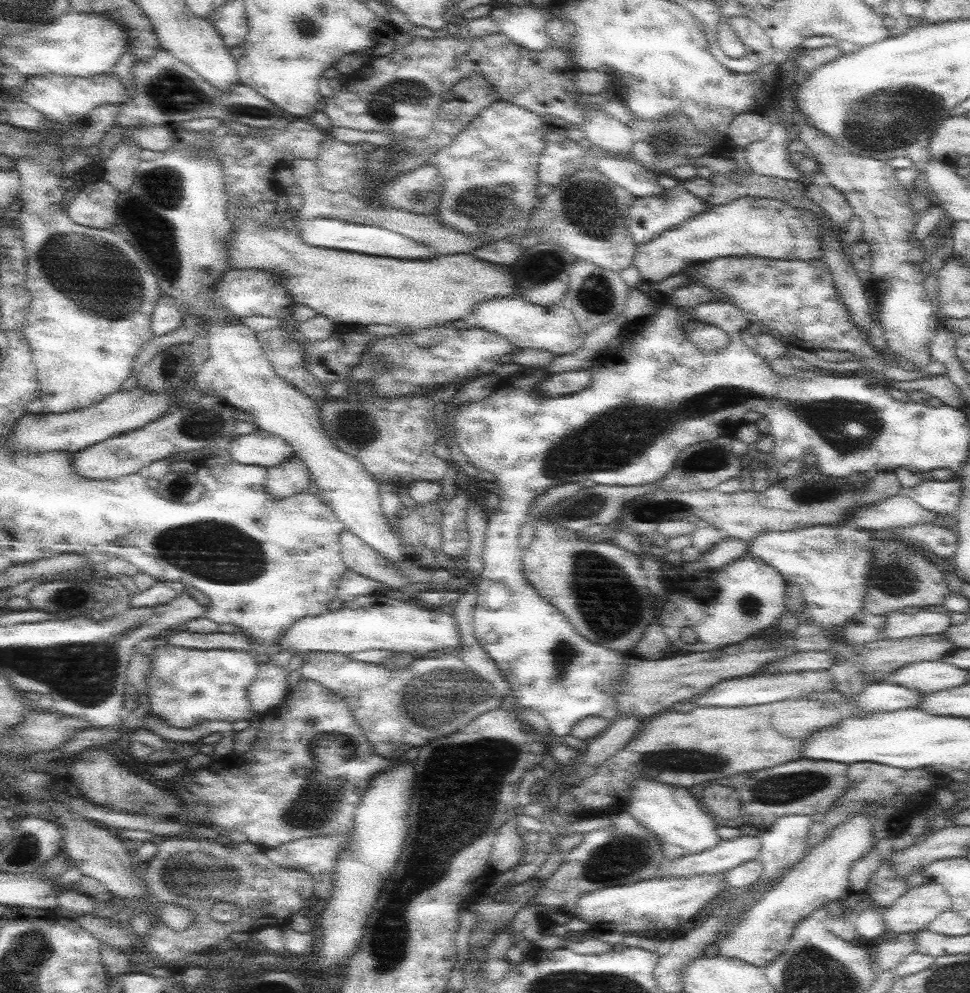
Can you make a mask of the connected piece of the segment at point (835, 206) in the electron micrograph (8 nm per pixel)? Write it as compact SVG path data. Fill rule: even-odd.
M814 183L809 184L806 187L806 194L812 202L822 207L835 222L836 226L840 228L846 226L846 223L855 213L844 194L830 183L824 186Z

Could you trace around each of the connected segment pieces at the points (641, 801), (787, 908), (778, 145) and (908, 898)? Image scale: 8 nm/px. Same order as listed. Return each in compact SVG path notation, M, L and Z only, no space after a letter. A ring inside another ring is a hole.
M640 776L631 784L627 807L640 824L646 825L661 840L661 849L670 862L687 854L700 854L710 850L722 841L718 835L720 826L714 822L714 814L686 787L675 787Z
M855 814L840 826L837 826L818 846L811 848L806 852L793 869L778 882L774 888L771 888L754 906L751 906L747 912L742 926L736 928L730 938L726 938L720 945L720 955L726 959L739 959L765 969L784 951L786 943L792 939L792 933L800 920L808 918L814 911L821 910L828 902L845 899L851 894L849 885L849 874L852 865L862 858L869 850L876 845L872 832L873 826L867 814Z
M775 122L762 140L746 147L747 162L756 174L792 181L803 176L796 165L796 157L788 151L790 142L786 128L787 125Z
M928 881L908 889L885 909L882 915L886 931L897 935L922 932L951 906L952 899L947 890L937 882Z

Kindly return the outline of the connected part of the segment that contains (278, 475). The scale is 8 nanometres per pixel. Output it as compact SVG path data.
M296 454L282 465L268 469L267 474L268 493L273 498L286 498L305 492L312 480L306 463Z

